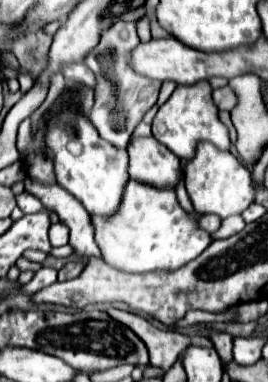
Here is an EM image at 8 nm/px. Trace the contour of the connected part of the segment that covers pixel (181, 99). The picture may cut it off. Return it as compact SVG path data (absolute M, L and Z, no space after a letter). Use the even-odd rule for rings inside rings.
M198 82L194 86L178 86L174 94L164 102L152 122L154 138L170 148L178 158L190 162L196 156L200 142L212 142L220 150L230 148L230 138L226 126L218 120L218 108L212 102L212 88L208 82Z

